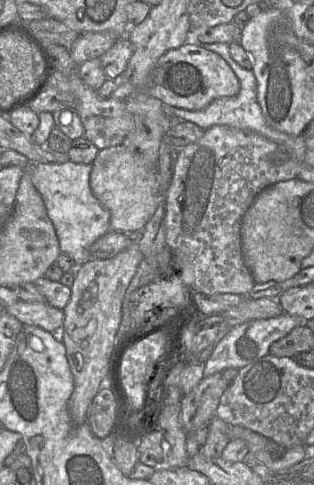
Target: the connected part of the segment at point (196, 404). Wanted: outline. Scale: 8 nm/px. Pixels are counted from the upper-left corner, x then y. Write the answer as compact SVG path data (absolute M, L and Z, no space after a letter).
M216 373L203 377L199 384L183 397L180 402L180 421L186 432L208 426L226 388L222 373Z

